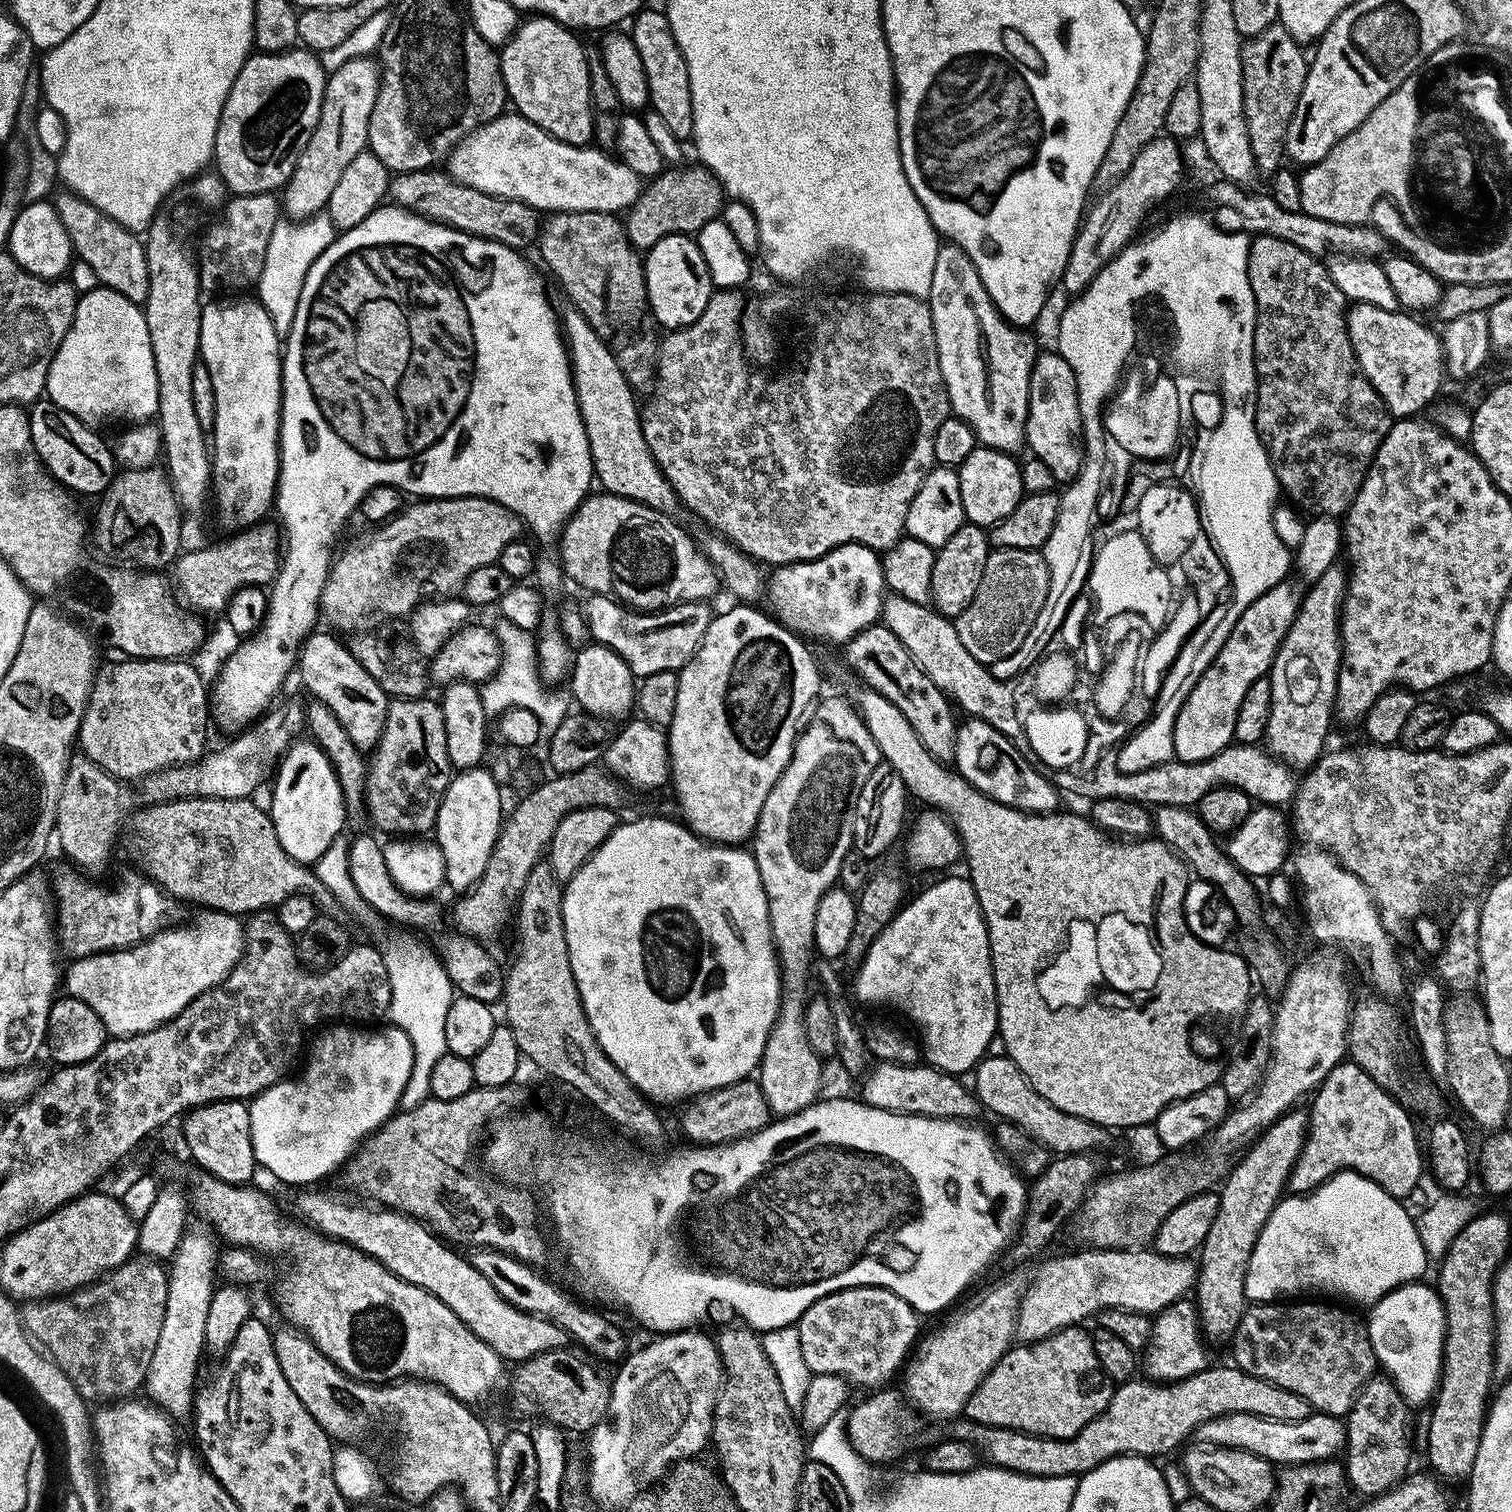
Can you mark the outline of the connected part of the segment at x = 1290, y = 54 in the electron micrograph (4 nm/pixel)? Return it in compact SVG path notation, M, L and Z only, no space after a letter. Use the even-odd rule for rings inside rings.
M1277 22L1271 24L1267 30L1262 34L1253 36L1243 41L1240 53L1242 54L1242 90L1244 91L1244 113L1246 114L1246 134L1250 136L1250 150L1254 154L1254 162L1256 163L1257 173L1260 174L1271 174L1276 171L1277 168L1281 167L1282 161L1285 159L1284 155L1284 139L1286 138L1286 130L1288 129L1288 123L1290 118L1294 114L1294 110L1298 106L1298 98L1302 94L1302 86L1306 82L1306 74L1308 73L1308 66L1310 63L1309 57L1304 56L1301 41L1295 40L1290 33L1283 28L1283 26Z

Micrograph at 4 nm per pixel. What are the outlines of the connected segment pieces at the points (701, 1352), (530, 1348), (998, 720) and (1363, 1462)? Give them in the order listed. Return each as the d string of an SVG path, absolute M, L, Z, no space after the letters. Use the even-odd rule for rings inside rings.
M696 1331L657 1335L652 1338L656 1340L638 1349L632 1357L629 1355L616 1368L616 1381L613 1379L610 1384L612 1397L608 1413L586 1436L586 1492L601 1509L627 1509L633 1498L653 1487L673 1464L695 1457L703 1450L704 1443L709 1443L716 1397L725 1379L724 1363L720 1361L715 1339Z
M318 1188L301 1192L304 1193L296 1198L296 1210L301 1219L321 1235L351 1245L373 1257L396 1277L434 1294L502 1360L521 1364L538 1353L569 1345L570 1336L565 1329L546 1317L524 1312L507 1302L465 1255L460 1256L459 1251L440 1240L427 1225L412 1216L378 1206L352 1204L320 1192Z
M895 594L889 595L883 604L881 621L885 628L891 630L896 638L902 642L904 649L914 658L916 665L926 674L936 686L943 690L944 694L959 708L966 712L965 715L973 719L986 721L994 726L1002 735L1017 741L1020 736L1020 712L1016 710L1014 697L1018 694L1018 684L1014 680L1006 682L996 678L991 669L980 662L963 645L955 623L946 616L941 615L933 607L910 601Z
M1373 1375L1361 1386L1346 1416L1344 1469L1347 1483L1366 1494L1365 1497L1389 1491L1407 1477L1410 1470L1408 1435L1412 1432L1412 1412L1413 1409L1396 1389L1396 1383L1387 1375Z

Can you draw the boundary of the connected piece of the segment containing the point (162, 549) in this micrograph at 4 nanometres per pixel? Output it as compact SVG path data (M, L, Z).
M159 467L143 469L125 469L113 477L110 486L99 499L96 524L92 526L90 538L97 550L106 558L124 566L132 565L135 569L146 572L169 567L181 553L181 524L183 515L169 477Z

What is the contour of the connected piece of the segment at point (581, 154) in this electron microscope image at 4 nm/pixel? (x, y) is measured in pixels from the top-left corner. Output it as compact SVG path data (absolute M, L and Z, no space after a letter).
M501 114L495 120L491 120L488 124L481 124L475 132L466 137L461 144L458 144L449 155L446 161L446 171L452 179L462 182L466 186L470 186L474 190L482 190L482 194L494 194L501 196L507 200L520 200L523 204L528 204L531 208L535 208L544 214L553 212L611 212L613 214L623 213L632 207L642 195L642 178L634 170L630 170L630 166L626 166L623 160L615 155L609 154L607 151L601 150L596 146L581 146L578 144L564 144L558 138L554 138L546 130L542 130L538 126L534 126L534 122L530 122L526 117L519 114Z

